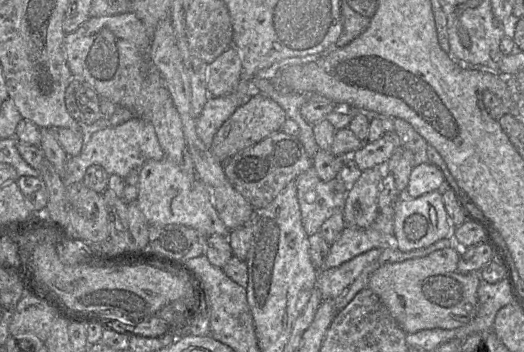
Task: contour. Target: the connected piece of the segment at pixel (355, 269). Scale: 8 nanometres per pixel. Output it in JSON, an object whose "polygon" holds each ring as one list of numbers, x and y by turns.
{"polygon":[[370,249,357,255,338,267,320,269,317,273,316,288,323,299,336,299,362,272,365,266,376,260,381,249]]}

